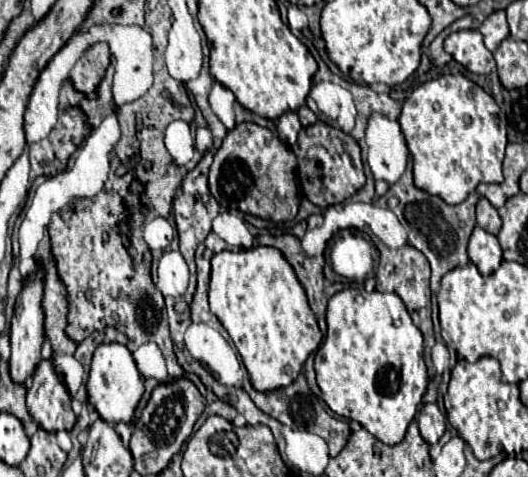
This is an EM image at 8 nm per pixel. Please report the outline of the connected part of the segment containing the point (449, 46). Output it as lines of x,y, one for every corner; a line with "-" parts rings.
477,30
453,32
445,40
445,50
473,74
491,74
495,70
493,54
485,48
483,36

